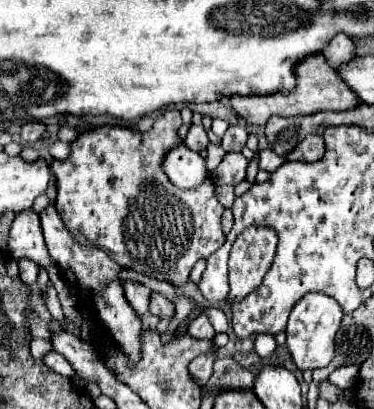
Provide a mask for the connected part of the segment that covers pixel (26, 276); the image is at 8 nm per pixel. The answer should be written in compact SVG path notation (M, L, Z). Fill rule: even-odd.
M19 260L19 278L25 282L25 284L35 284L37 282L37 272L39 272L39 266L31 260Z

